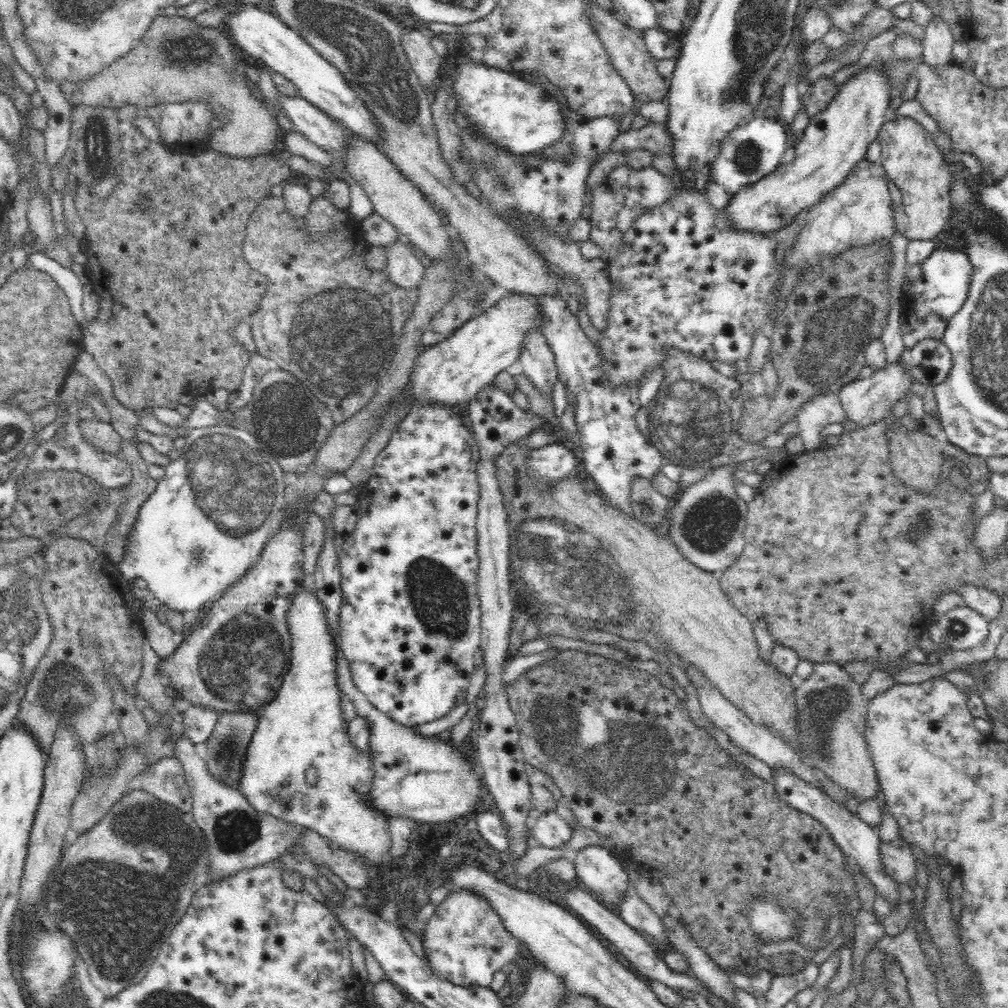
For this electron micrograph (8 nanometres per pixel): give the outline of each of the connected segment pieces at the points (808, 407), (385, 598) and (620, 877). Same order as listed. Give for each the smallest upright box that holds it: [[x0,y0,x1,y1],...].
[[797,393,846,451],[338,404,481,726],[571,846,630,905]]

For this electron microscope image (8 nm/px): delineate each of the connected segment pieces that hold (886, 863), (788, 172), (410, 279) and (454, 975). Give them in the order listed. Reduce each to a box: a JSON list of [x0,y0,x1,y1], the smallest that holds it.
[[880,837,916,886],[725,60,892,235],[384,236,425,288],[422,890,518,987]]

